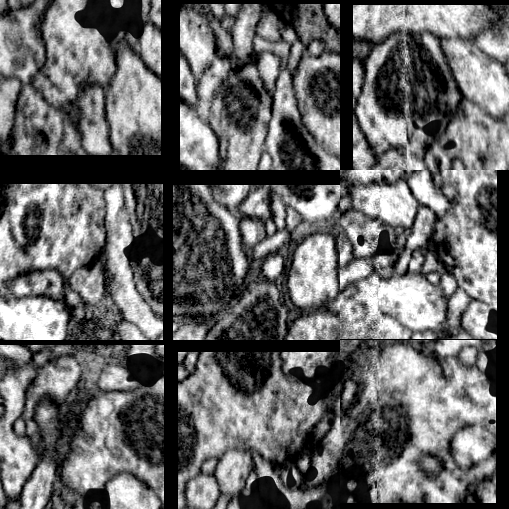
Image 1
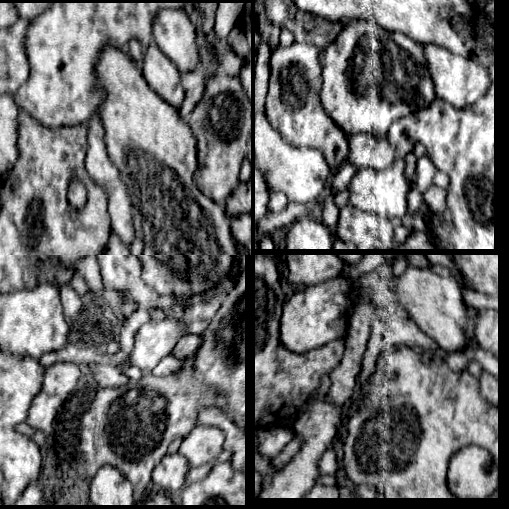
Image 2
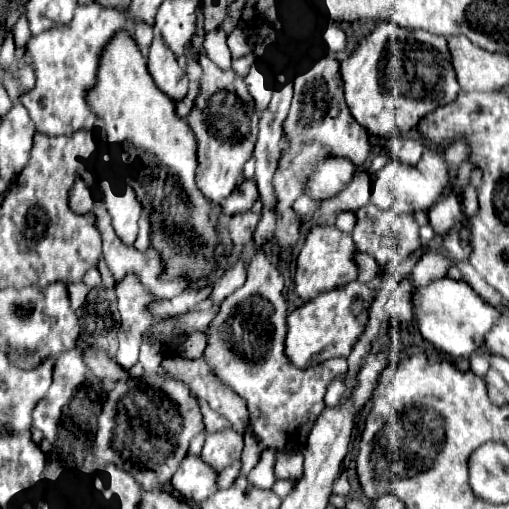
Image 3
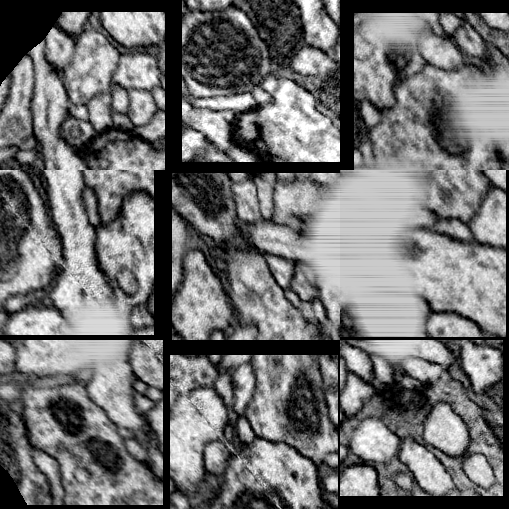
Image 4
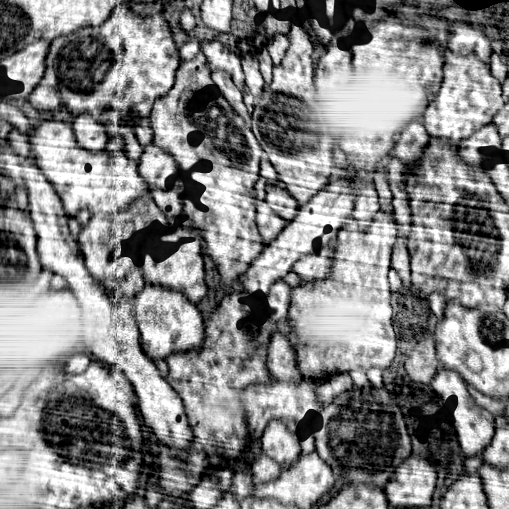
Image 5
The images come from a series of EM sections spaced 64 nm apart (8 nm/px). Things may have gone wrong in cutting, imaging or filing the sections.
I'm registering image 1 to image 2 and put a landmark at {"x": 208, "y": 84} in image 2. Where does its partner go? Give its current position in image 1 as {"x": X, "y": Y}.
{"x": 217, "y": 73}

